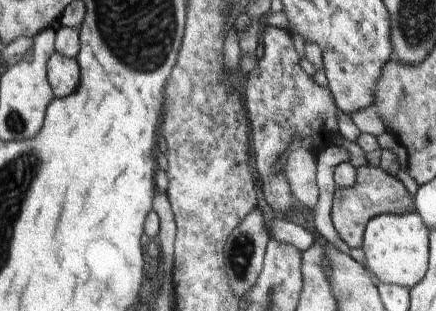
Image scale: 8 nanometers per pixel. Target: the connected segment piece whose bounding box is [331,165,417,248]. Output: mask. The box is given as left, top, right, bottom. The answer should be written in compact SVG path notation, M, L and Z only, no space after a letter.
M366 165L356 169L356 184L352 188L337 188L334 192L331 221L338 236L350 248L360 248L366 225L372 218L381 214L402 216L410 212L417 212L414 198L402 181L380 167Z

